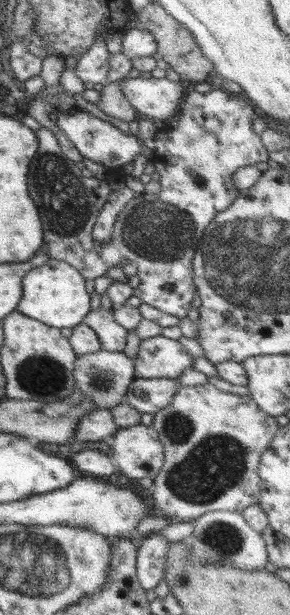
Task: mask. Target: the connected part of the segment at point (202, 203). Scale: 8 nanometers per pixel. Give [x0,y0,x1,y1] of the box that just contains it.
[111,87,269,319]

